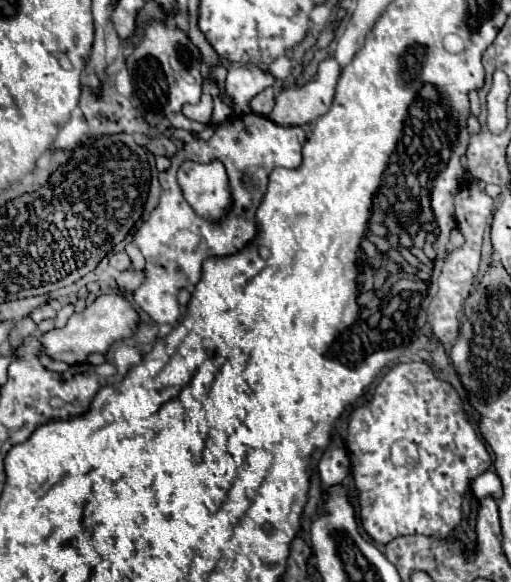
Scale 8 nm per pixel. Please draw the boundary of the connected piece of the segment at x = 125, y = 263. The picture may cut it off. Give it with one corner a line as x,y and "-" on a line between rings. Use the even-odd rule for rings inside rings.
114,252
110,254
110,266
114,266
116,270
128,270
130,266
130,258
126,252

